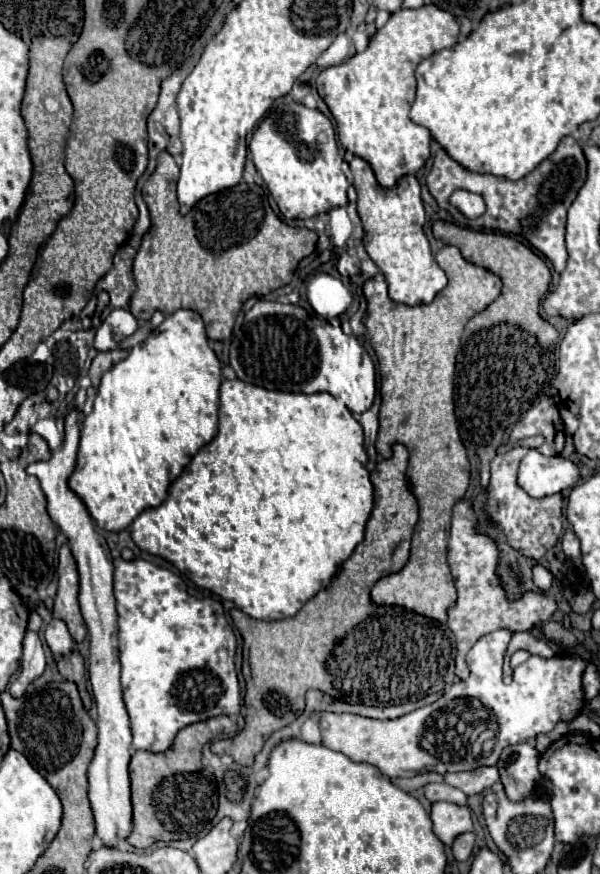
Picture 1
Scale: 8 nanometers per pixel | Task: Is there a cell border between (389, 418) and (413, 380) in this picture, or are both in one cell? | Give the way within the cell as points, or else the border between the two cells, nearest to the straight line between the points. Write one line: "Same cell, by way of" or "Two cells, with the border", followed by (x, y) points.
Same cell, by way of (413, 405)

